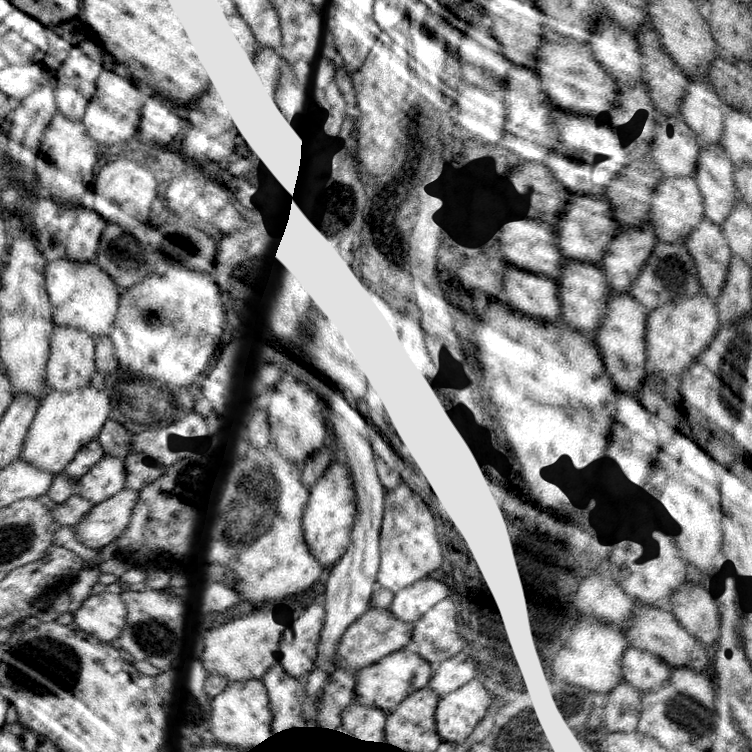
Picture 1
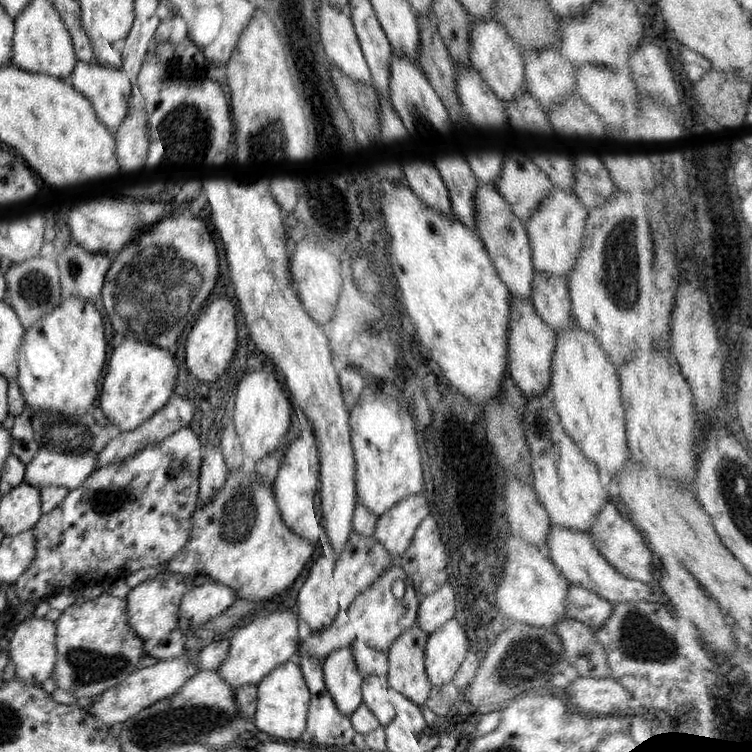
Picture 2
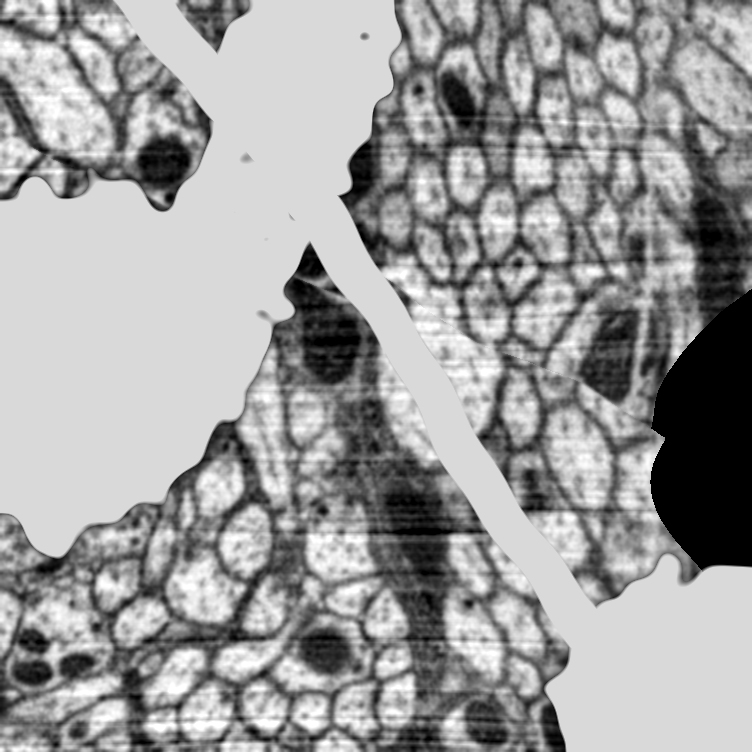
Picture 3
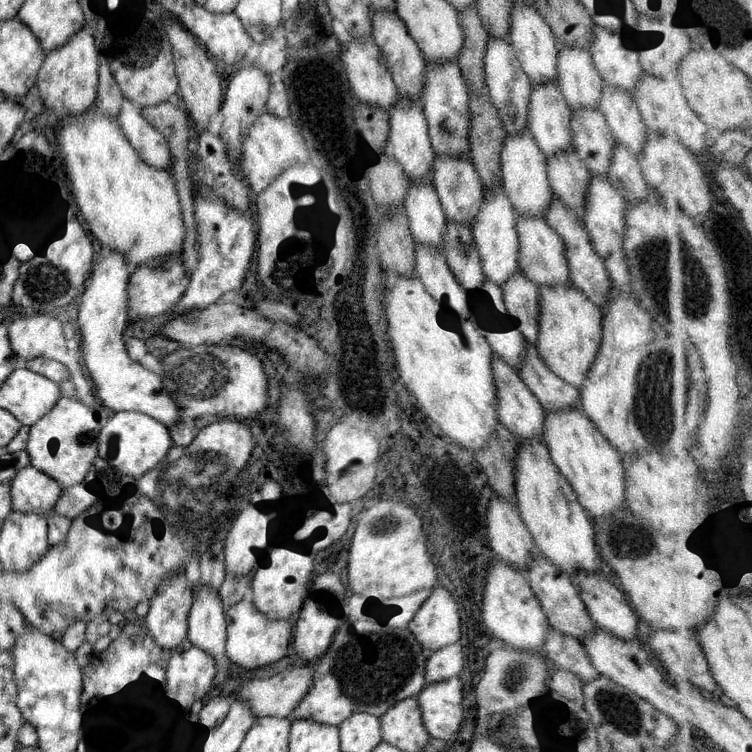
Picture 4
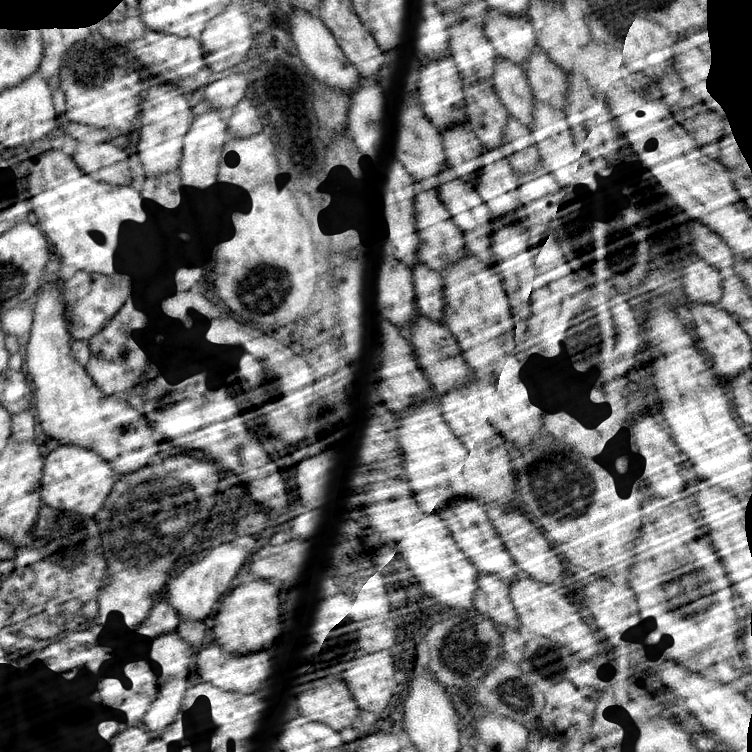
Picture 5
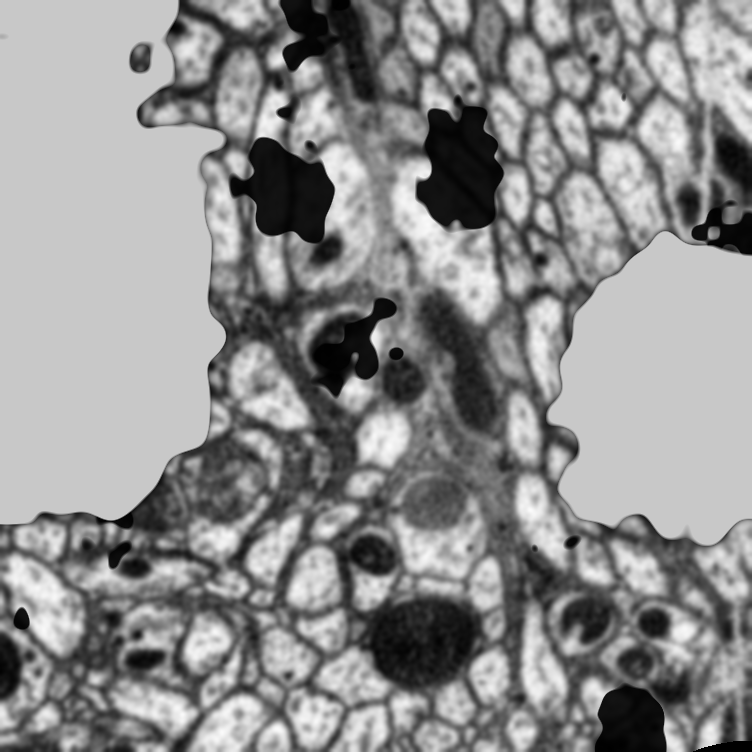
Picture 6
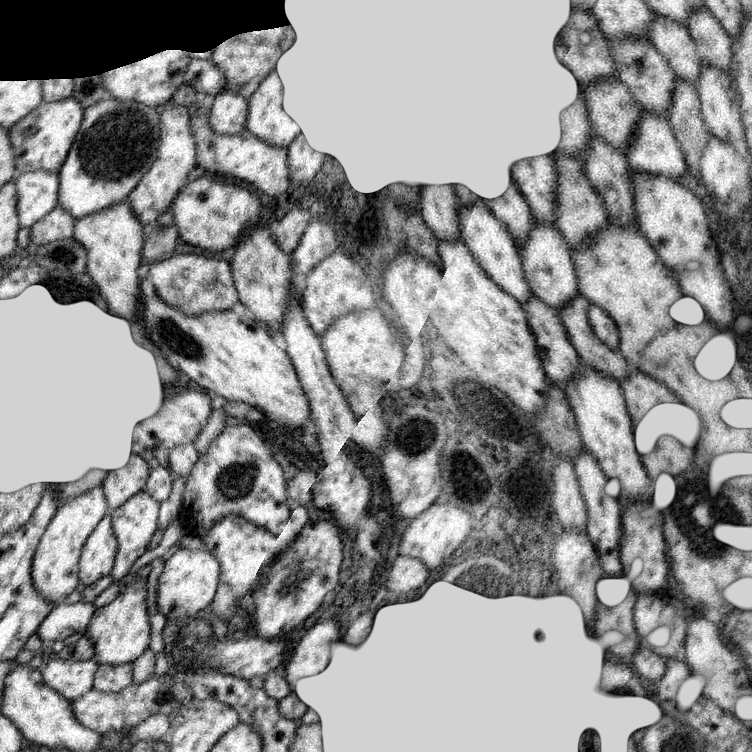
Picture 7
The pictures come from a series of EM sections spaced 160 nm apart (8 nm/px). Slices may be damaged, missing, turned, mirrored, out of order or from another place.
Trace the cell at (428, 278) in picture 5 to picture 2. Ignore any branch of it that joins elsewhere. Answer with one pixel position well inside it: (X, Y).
(523, 186)

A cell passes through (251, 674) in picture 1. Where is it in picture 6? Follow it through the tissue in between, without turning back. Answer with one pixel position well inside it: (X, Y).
(224, 732)

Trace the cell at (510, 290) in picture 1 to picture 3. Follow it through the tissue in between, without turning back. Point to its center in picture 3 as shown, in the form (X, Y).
(428, 242)

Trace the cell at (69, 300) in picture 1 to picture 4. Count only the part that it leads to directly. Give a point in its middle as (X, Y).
(27, 395)

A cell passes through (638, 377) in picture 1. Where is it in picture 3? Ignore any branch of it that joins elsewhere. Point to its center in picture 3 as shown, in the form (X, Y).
(488, 315)

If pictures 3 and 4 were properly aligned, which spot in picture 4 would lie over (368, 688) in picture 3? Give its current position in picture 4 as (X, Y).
(417, 700)

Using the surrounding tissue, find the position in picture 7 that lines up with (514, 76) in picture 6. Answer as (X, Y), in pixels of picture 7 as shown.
(563, 152)

